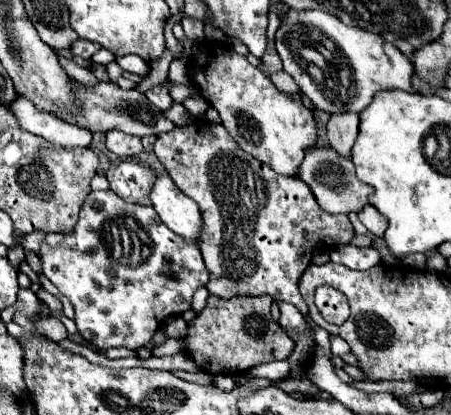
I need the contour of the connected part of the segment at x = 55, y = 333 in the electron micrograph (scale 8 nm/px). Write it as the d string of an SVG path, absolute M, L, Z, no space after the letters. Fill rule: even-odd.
M40 317L35 321L35 327L42 335L48 337L52 341L61 342L68 338L68 332L64 324L53 317Z

